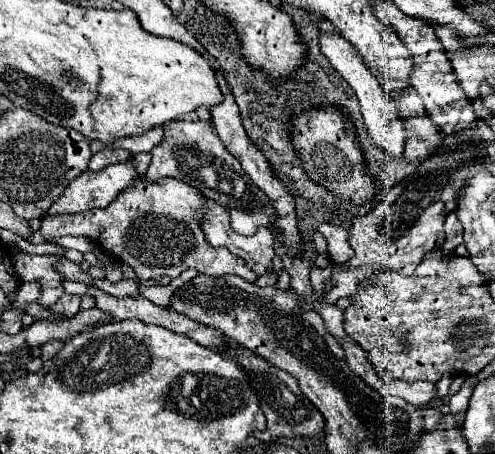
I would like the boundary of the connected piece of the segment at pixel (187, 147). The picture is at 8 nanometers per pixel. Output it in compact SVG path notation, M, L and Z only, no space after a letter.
M173 120L163 126L165 138L151 152L153 160L145 172L145 178L155 182L159 178L177 178L195 186L203 196L215 200L231 212L231 226L243 236L255 234L259 226L273 230L273 206L265 192L261 192L241 168L239 160L225 150L213 126L203 120Z

